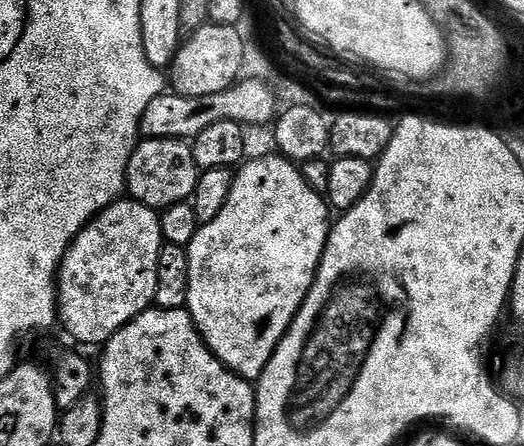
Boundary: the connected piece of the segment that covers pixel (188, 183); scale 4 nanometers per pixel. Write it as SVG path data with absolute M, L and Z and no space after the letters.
M142 138L129 162L125 186L128 194L138 203L154 209L164 209L192 200L198 174L192 146L186 140Z

